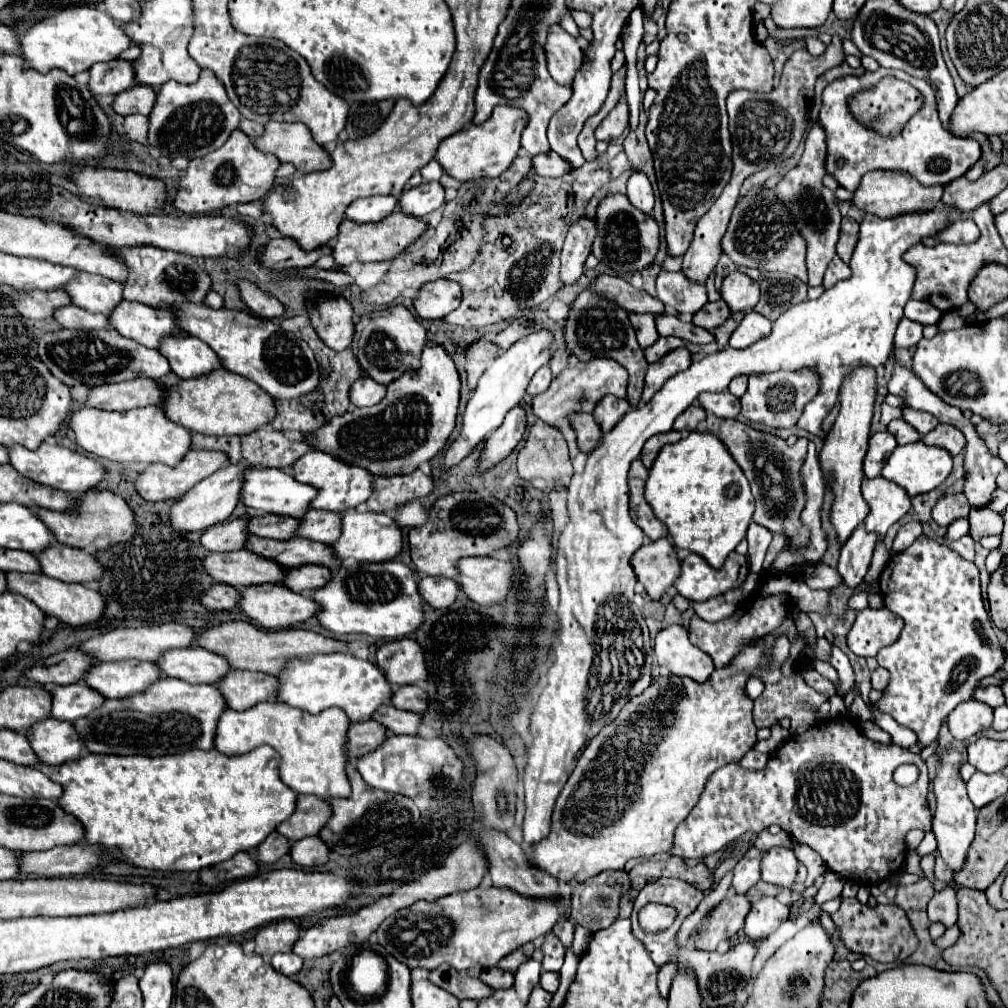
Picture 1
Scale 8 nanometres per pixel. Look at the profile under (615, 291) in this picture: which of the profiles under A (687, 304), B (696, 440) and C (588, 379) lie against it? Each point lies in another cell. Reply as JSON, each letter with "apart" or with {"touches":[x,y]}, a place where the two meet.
{"A":{"touches":[660,300]},"B":"apart","C":"apart"}

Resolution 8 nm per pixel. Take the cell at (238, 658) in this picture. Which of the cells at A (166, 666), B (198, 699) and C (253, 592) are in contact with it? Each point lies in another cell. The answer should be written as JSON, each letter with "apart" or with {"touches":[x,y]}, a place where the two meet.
{"A":{"touches":[214,653]},"B":"apart","C":{"touches":[271,629]}}

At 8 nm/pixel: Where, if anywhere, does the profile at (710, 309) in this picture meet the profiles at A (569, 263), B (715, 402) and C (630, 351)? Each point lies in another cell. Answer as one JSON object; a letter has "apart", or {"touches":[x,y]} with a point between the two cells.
{"A":"apart","B":"apart","C":"apart"}

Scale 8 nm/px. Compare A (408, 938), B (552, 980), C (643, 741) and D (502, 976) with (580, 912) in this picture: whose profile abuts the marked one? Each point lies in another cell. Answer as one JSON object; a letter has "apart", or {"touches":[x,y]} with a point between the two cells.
{"A":{"touches":[568,906]},"B":"apart","C":{"touches":[597,875]},"D":"apart"}

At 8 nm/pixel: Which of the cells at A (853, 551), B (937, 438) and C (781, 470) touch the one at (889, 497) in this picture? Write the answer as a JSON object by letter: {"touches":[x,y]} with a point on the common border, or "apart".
{"A":{"touches":[869,532]},"B":"apart","C":"apart"}

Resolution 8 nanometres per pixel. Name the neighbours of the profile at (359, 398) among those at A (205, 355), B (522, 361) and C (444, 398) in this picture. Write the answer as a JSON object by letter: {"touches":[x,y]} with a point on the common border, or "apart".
{"A":"apart","B":"apart","C":{"touches":[373,404]}}

